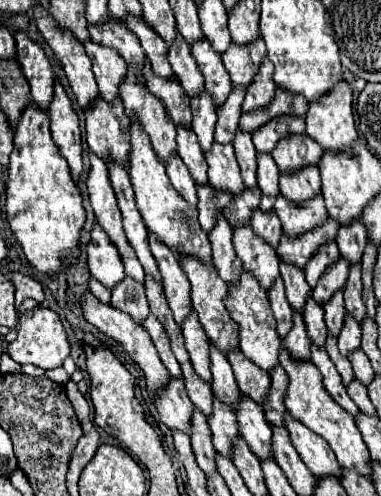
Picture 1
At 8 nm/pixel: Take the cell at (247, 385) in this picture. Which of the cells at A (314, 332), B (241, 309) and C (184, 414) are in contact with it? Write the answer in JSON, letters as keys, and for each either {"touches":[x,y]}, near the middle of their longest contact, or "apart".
{"A":"apart","B":{"touches":[254,362]},"C":"apart"}

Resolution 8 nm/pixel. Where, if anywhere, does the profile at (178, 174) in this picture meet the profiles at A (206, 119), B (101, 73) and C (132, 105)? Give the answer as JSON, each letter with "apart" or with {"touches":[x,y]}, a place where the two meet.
{"A":"apart","B":"apart","C":{"touches":[170,157]}}

